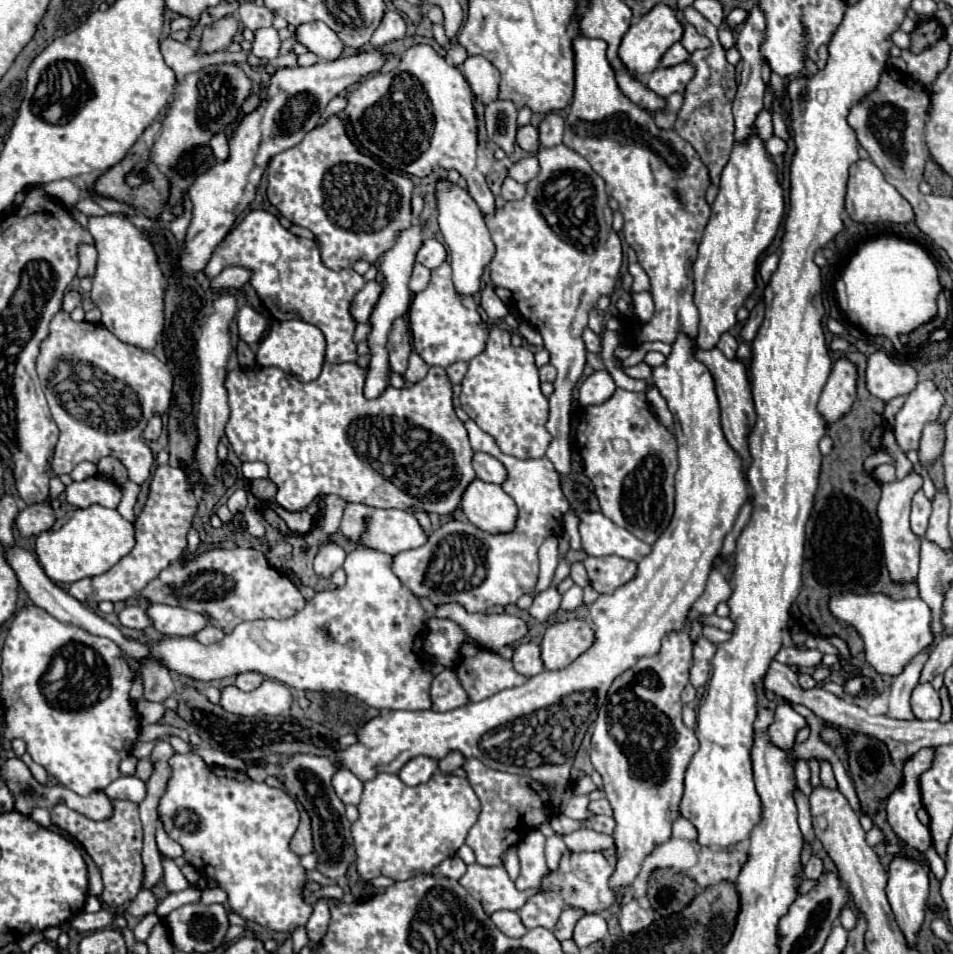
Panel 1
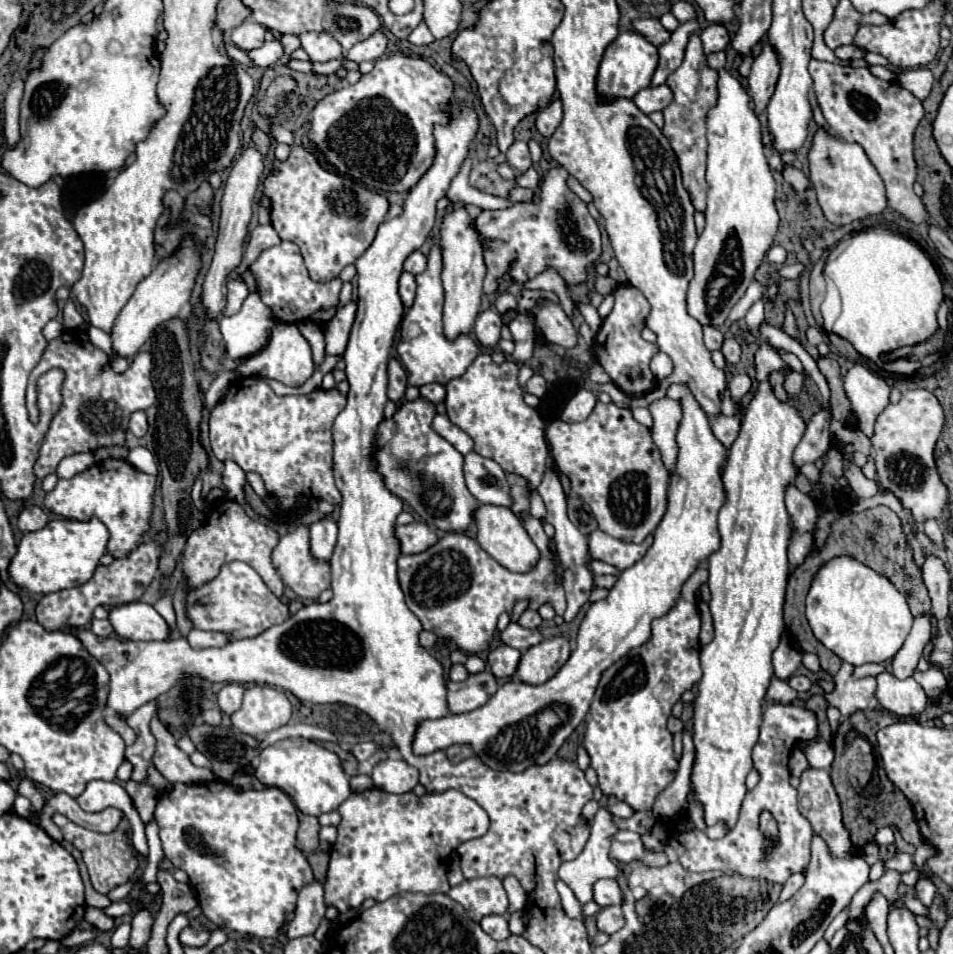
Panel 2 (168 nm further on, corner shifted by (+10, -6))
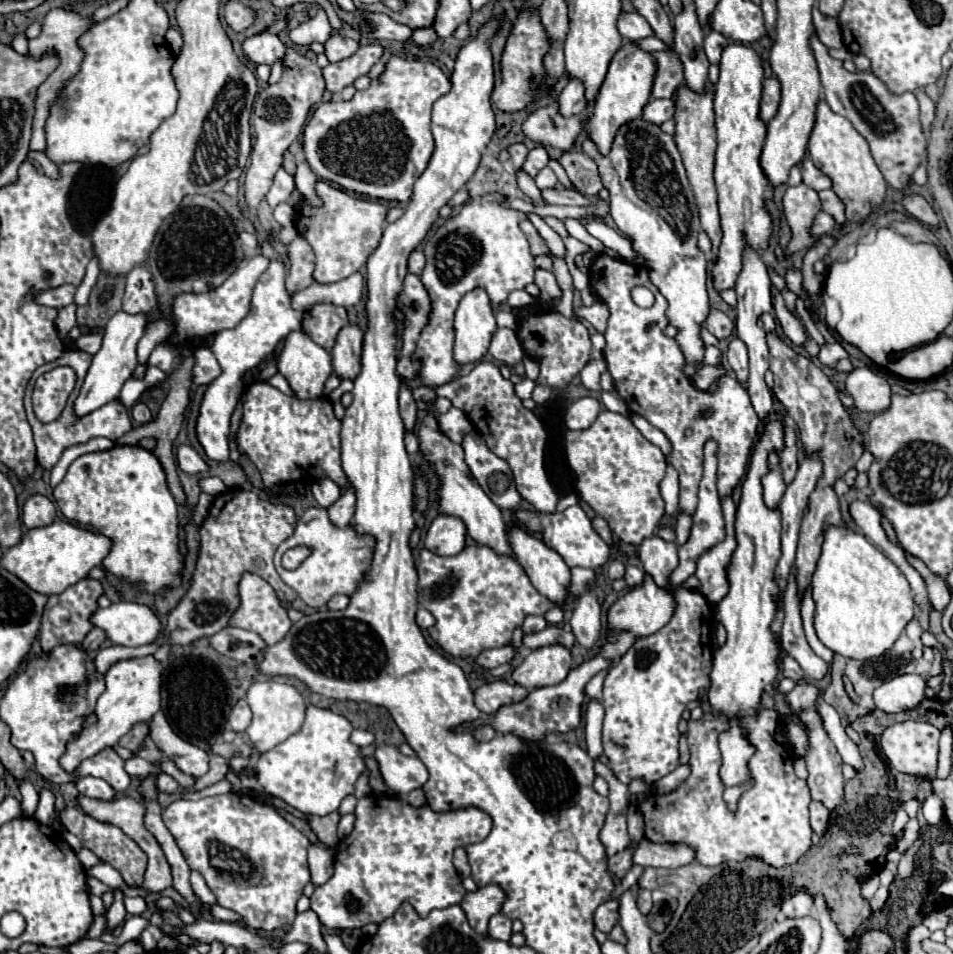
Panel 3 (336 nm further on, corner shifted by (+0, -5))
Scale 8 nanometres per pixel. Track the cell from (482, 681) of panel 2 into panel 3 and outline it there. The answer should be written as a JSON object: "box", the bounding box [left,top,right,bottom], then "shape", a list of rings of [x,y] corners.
{"box":[475,680,527,714],"shape":[[[495,680],[489,684],[483,684],[475,690],[475,706],[483,712],[483,714],[493,714],[495,710],[499,710],[503,704],[511,704],[511,702],[519,702],[527,696],[527,688],[519,686],[519,684],[509,684],[505,680]]]}

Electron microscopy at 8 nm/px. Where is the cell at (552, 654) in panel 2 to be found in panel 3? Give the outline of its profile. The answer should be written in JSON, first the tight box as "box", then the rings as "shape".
{"box":[513,644,573,690],"shape":[[[561,644],[545,646],[531,650],[525,660],[513,670],[513,680],[519,686],[525,686],[529,690],[541,688],[541,686],[553,686],[565,680],[565,676],[571,670],[573,656],[569,648]]]}

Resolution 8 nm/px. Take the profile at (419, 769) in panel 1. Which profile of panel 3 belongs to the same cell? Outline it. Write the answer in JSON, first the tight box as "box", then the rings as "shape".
{"box":[375,746,429,796],"shape":[[[379,746],[375,758],[385,784],[399,796],[421,788],[429,778],[427,768],[419,758],[403,756],[395,746]]]}

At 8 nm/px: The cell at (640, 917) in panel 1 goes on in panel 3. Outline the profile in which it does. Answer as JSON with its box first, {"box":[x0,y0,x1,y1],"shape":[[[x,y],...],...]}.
{"box":[593,900,617,934],"shape":[[[609,900],[609,902],[601,904],[601,906],[597,908],[593,920],[595,920],[595,926],[597,926],[601,932],[609,934],[609,930],[613,930],[613,926],[617,924],[617,900]]]}

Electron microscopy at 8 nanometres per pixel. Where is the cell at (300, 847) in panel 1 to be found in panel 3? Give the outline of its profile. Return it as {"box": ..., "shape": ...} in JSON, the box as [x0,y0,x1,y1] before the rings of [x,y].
{"box":[309,814,339,846],"shape":[[[327,814],[327,816],[309,816],[309,826],[311,830],[317,834],[319,842],[325,846],[335,846],[337,842],[337,822],[339,822],[339,814]]]}

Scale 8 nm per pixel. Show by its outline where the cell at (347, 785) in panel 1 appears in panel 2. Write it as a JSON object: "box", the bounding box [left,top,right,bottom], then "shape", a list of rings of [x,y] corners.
{"box":[255,737,351,817],"shape":[[[303,737],[283,739],[263,749],[259,753],[259,765],[255,769],[255,777],[265,787],[281,789],[293,799],[293,803],[301,813],[315,817],[327,811],[335,811],[343,803],[343,799],[351,795],[349,777],[345,775],[337,753],[327,751],[323,745],[319,745],[319,741]]]}

